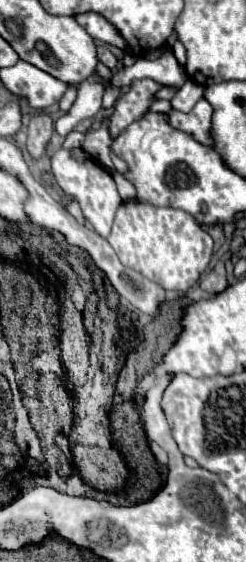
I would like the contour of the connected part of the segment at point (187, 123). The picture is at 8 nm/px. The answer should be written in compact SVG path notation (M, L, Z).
M201 98L191 112L183 114L179 110L171 110L167 112L167 118L173 128L189 134L205 146L211 146L211 104L205 98Z

